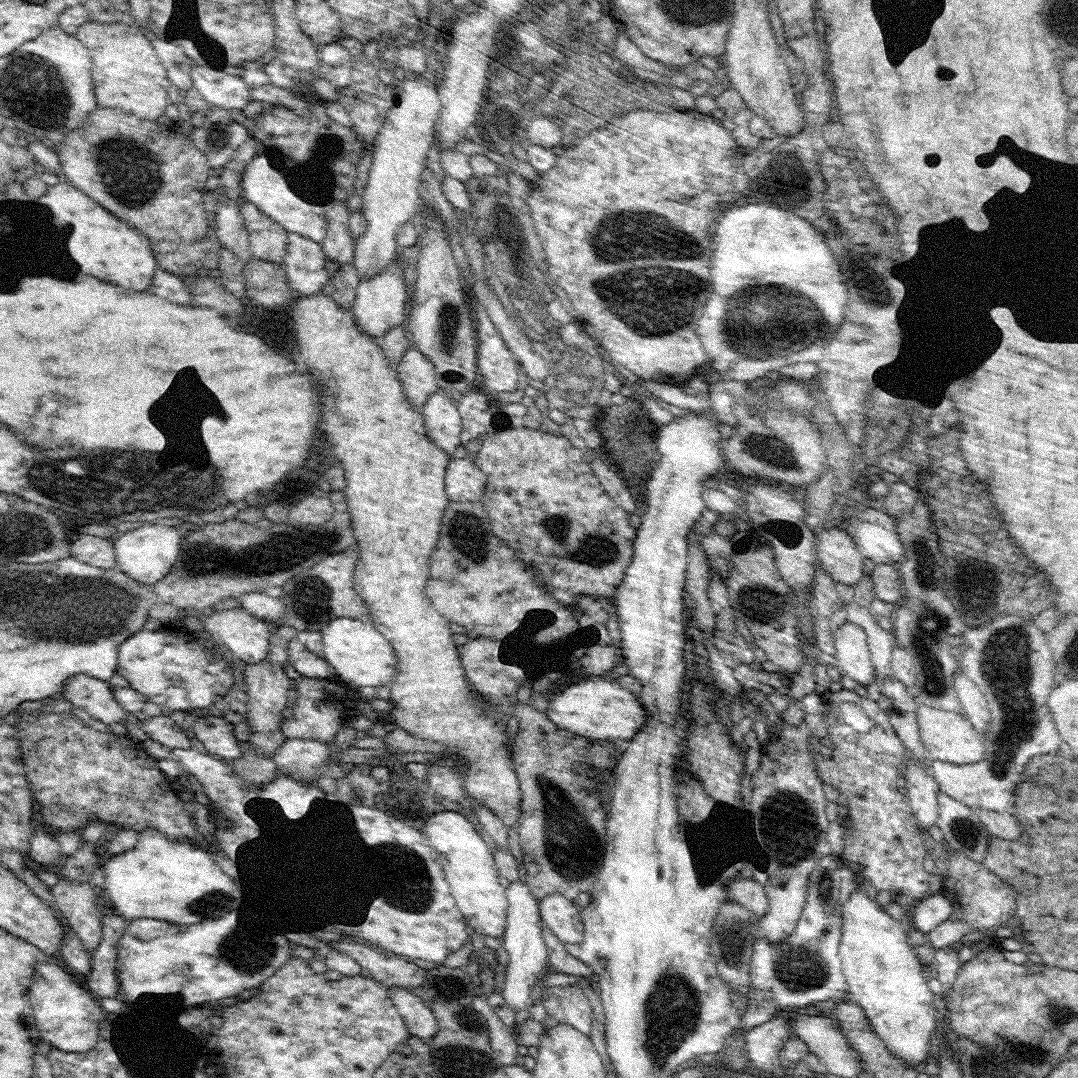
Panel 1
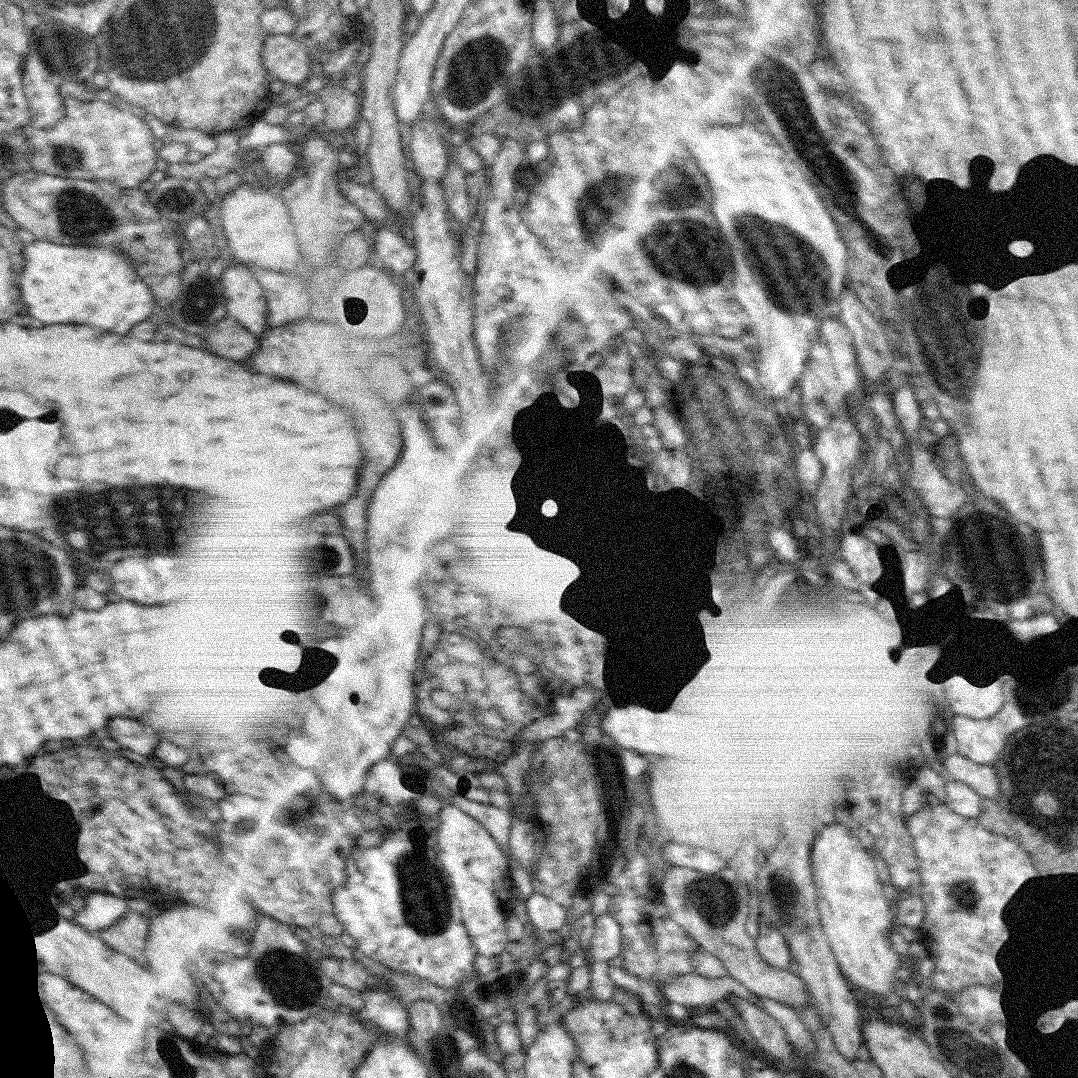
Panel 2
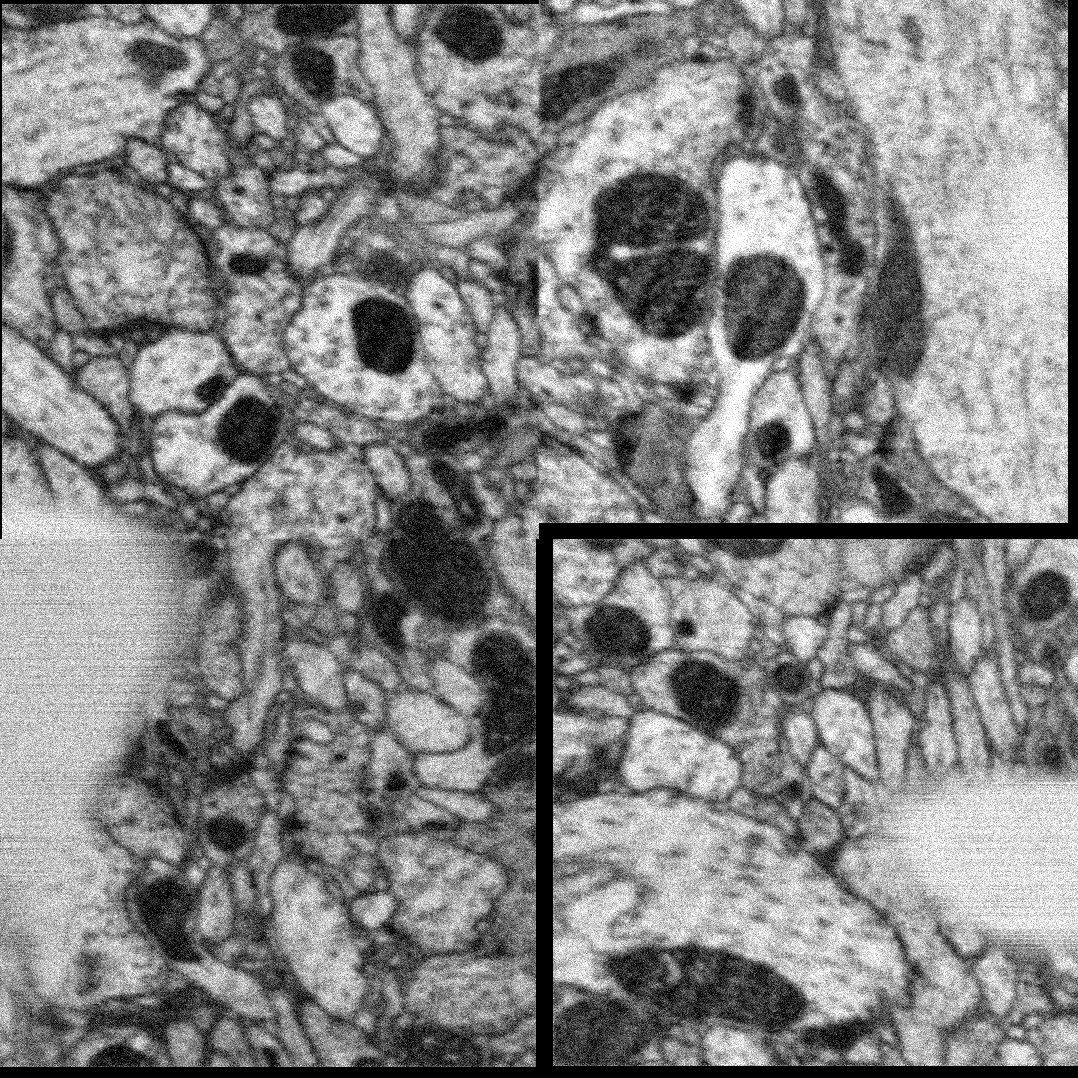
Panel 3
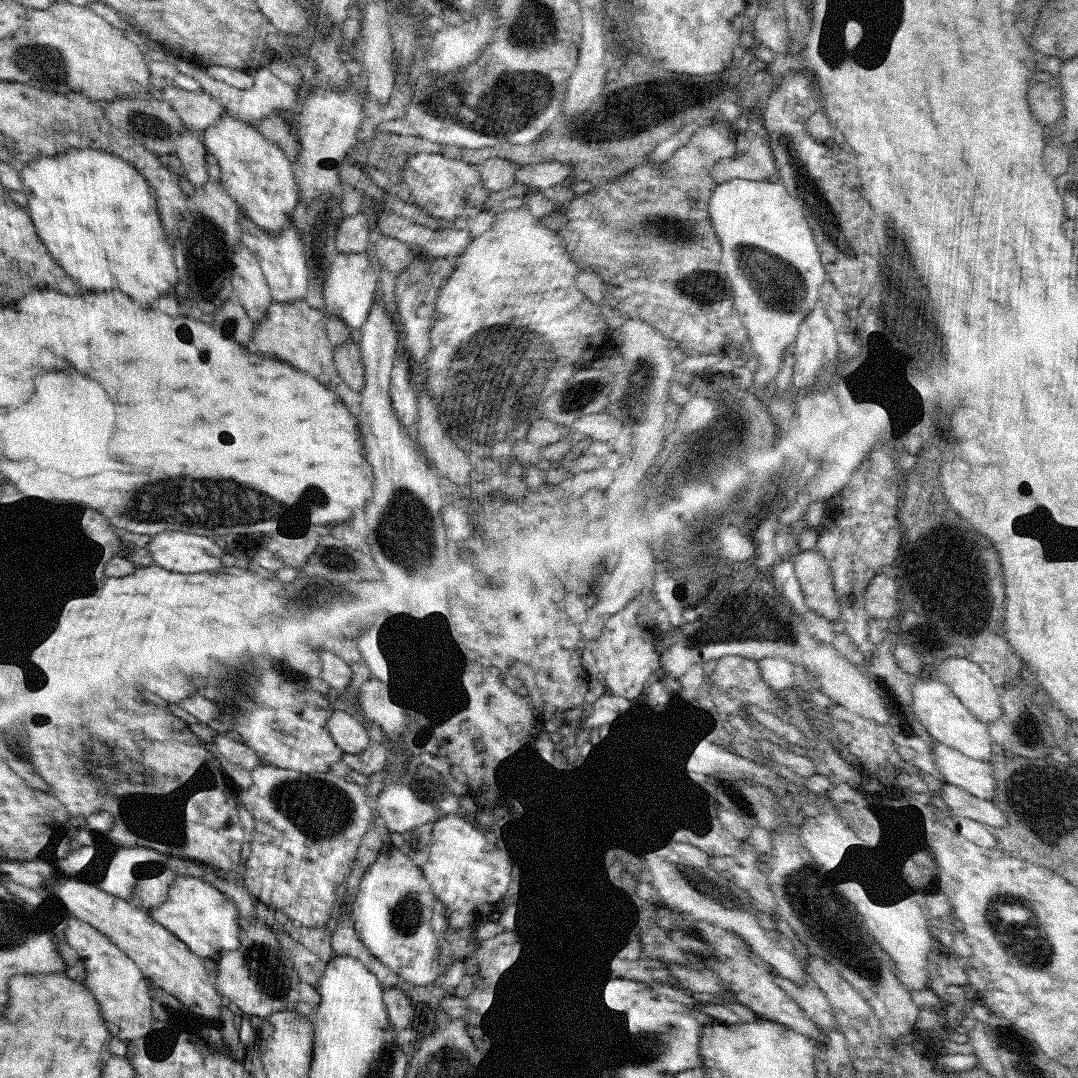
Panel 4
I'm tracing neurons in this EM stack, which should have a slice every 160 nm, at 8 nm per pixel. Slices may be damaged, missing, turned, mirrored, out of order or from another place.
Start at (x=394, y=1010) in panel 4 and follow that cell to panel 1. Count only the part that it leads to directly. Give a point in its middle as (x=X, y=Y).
(x=420, y=1020)

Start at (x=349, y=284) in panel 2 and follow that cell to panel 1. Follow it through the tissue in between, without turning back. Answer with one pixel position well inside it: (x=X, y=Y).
(x=378, y=307)

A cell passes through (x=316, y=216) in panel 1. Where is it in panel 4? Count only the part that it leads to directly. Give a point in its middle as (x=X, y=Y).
(x=257, y=175)

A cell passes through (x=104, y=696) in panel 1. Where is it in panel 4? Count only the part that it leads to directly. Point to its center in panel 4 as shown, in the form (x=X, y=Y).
(x=163, y=677)

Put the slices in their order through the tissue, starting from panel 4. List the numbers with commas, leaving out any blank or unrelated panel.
4, 2, 3, 1

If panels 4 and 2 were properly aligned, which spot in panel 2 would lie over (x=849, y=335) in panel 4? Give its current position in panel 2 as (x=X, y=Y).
(x=875, y=328)

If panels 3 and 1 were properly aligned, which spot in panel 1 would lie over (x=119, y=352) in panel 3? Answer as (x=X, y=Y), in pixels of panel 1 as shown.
(x=87, y=867)

